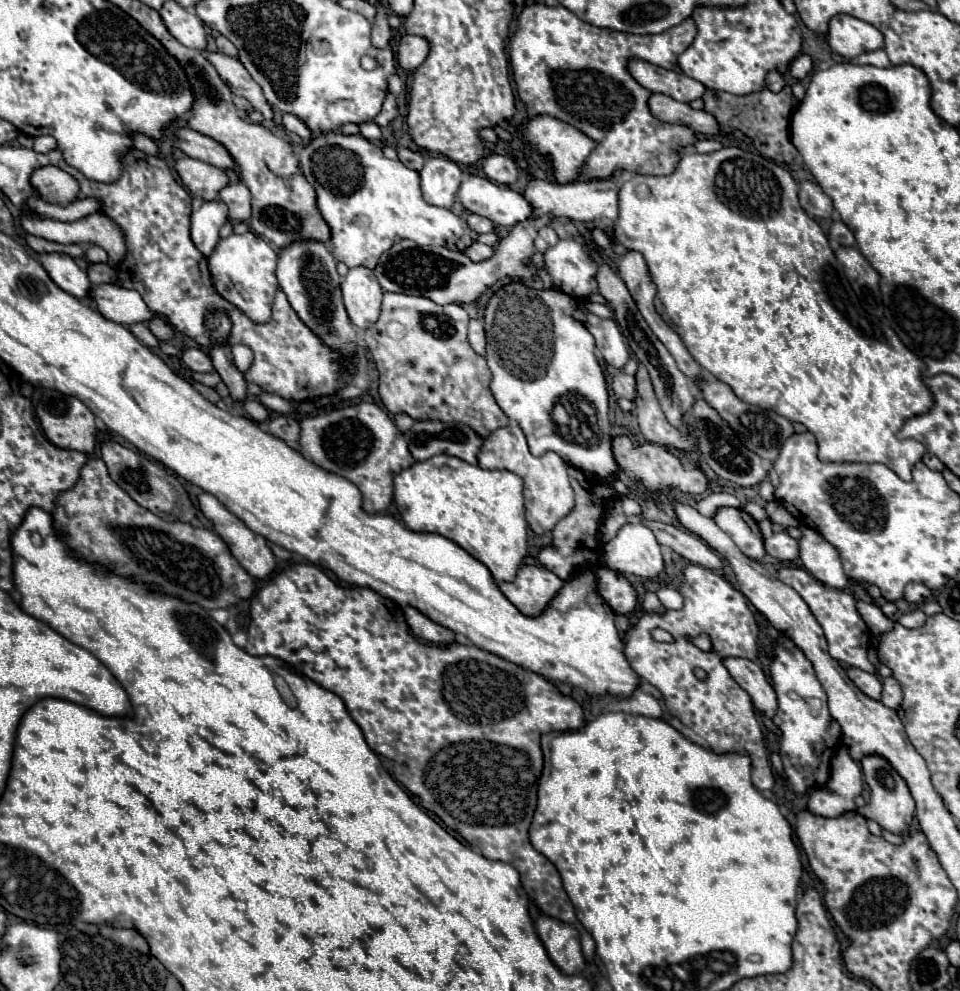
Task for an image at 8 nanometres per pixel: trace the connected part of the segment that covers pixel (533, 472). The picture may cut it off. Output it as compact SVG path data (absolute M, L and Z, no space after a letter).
M510 421L508 427L496 429L490 433L480 449L478 463L482 469L506 469L524 479L524 499L526 499L526 521L536 535L546 535L554 529L554 525L566 517L574 507L574 491L570 487L570 479L566 473L566 463L556 453L546 453L542 457L534 457L528 451L522 429L516 421Z

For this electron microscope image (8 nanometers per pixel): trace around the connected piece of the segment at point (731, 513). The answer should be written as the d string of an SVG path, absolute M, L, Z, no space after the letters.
M722 507L714 515L714 521L738 545L738 549L744 555L748 555L754 561L764 559L766 551L764 551L762 533L758 529L758 523L746 511L732 509L732 507Z

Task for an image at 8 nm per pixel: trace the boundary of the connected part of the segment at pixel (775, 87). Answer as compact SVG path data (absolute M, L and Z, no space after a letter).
M776 71L768 73L768 77L766 77L766 89L778 93L778 91L782 91L782 87L784 87L784 79L782 79L782 75L776 73Z

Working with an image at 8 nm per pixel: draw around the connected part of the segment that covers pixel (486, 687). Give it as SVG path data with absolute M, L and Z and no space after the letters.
M298 563L298 565L292 565L292 567L286 567L284 571L280 571L274 579L270 579L250 601L250 625L248 625L248 643L244 647L250 655L272 655L272 657L278 657L282 659L284 663L292 665L300 675L306 675L308 679L312 679L314 683L322 685L324 689L332 691L334 695L338 695L350 717L354 719L354 723L362 729L364 733L364 739L368 743L368 747L378 753L378 755L384 755L388 759L394 761L394 777L396 781L400 781L412 795L420 797L422 801L422 807L428 809L430 813L438 815L446 827L450 827L452 831L456 831L458 835L462 835L476 851L480 851L484 857L488 859L498 859L498 861L504 861L504 863L510 863L518 873L520 873L520 881L522 881L522 887L524 891L530 895L530 899L534 903L538 903L540 911L546 913L546 915L552 915L568 925L572 925L574 929L580 931L582 935L582 953L586 959L592 959L594 957L594 939L592 935L582 927L582 923L578 923L576 919L576 911L562 887L562 879L560 879L560 873L558 869L542 855L538 853L532 845L530 845L530 839L528 839L528 827L530 827L530 821L532 821L532 815L534 815L534 809L536 809L536 787L538 787L538 777L542 773L542 749L540 749L540 735L542 733L550 733L550 731L578 731L582 725L584 725L584 713L582 713L582 707L562 695L560 691L556 691L556 687L552 689L552 683L546 681L544 677L520 667L520 665L514 665L514 663L508 663L492 653L484 653L482 649L476 649L472 645L460 645L460 643L452 643L448 647L436 647L436 645L426 645L426 643L420 643L418 639L414 639L410 635L410 631L396 623L392 619L392 613L388 611L386 607L386 599L380 597L378 593L374 593L372 589L366 589L366 587L340 587L336 585L320 567L316 565L310 565L310 563Z

